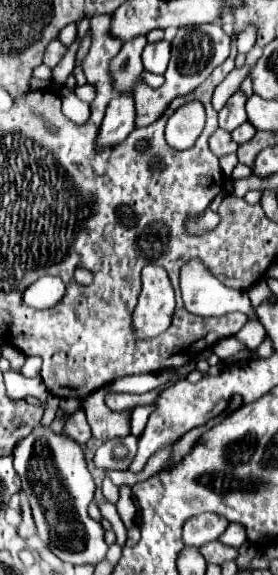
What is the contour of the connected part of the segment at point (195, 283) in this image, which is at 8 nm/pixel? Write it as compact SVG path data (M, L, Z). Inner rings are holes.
M194 258L180 268L180 288L184 306L198 316L224 316L228 312L244 312L258 319L246 292L226 288L208 266Z

